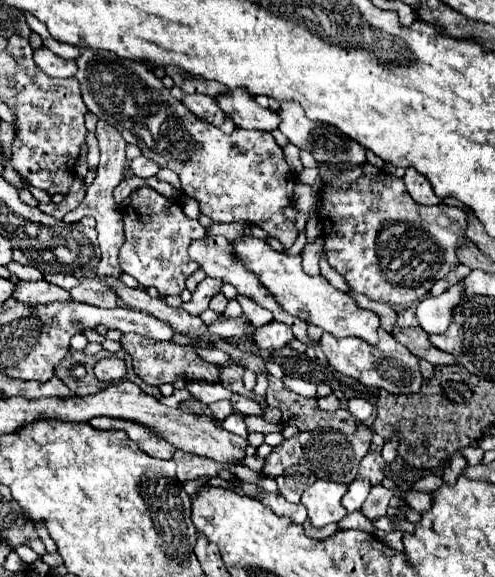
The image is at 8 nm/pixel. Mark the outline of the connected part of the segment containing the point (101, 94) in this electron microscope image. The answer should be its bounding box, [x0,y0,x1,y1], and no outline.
[75,48,297,248]

